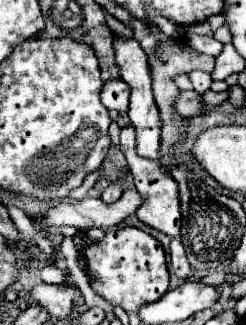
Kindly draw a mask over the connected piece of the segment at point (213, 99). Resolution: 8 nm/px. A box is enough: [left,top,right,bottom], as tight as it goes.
[202,91,228,107]

